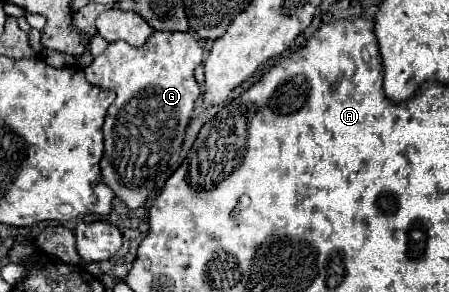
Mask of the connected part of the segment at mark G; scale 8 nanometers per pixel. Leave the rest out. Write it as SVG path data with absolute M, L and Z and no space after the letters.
M154 31L154 35L142 47L126 45L126 41L110 43L102 55L98 55L88 67L84 67L86 79L92 85L116 93L116 101L110 105L104 121L104 155L100 161L100 169L102 181L128 209L138 209L146 203L150 189L156 185L156 181L162 175L168 175L172 153L180 151L184 131L194 109L194 101L200 97L200 87L194 79L194 69L200 63L202 47L190 33Z

